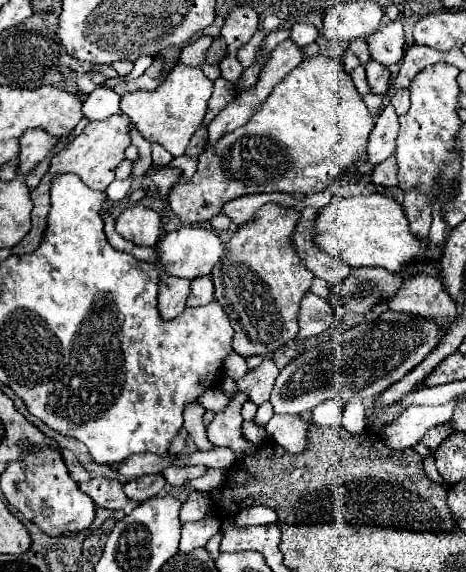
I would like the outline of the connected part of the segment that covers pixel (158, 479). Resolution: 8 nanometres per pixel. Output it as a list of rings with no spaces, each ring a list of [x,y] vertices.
[[[145,475],[141,479],[133,479],[129,483],[125,483],[125,495],[133,501],[133,503],[143,503],[151,497],[155,497],[163,487],[165,487],[165,477],[163,475]]]

